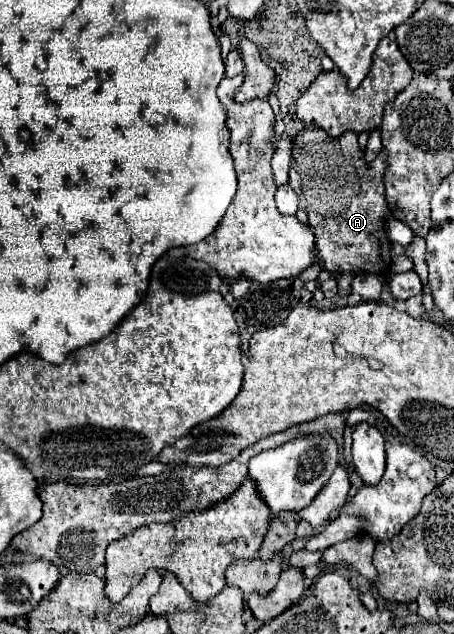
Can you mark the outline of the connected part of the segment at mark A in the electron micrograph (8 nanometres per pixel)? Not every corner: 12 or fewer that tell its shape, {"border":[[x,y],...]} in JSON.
{"border":[[306,127],[288,185],[328,271],[386,275],[386,153]]}

